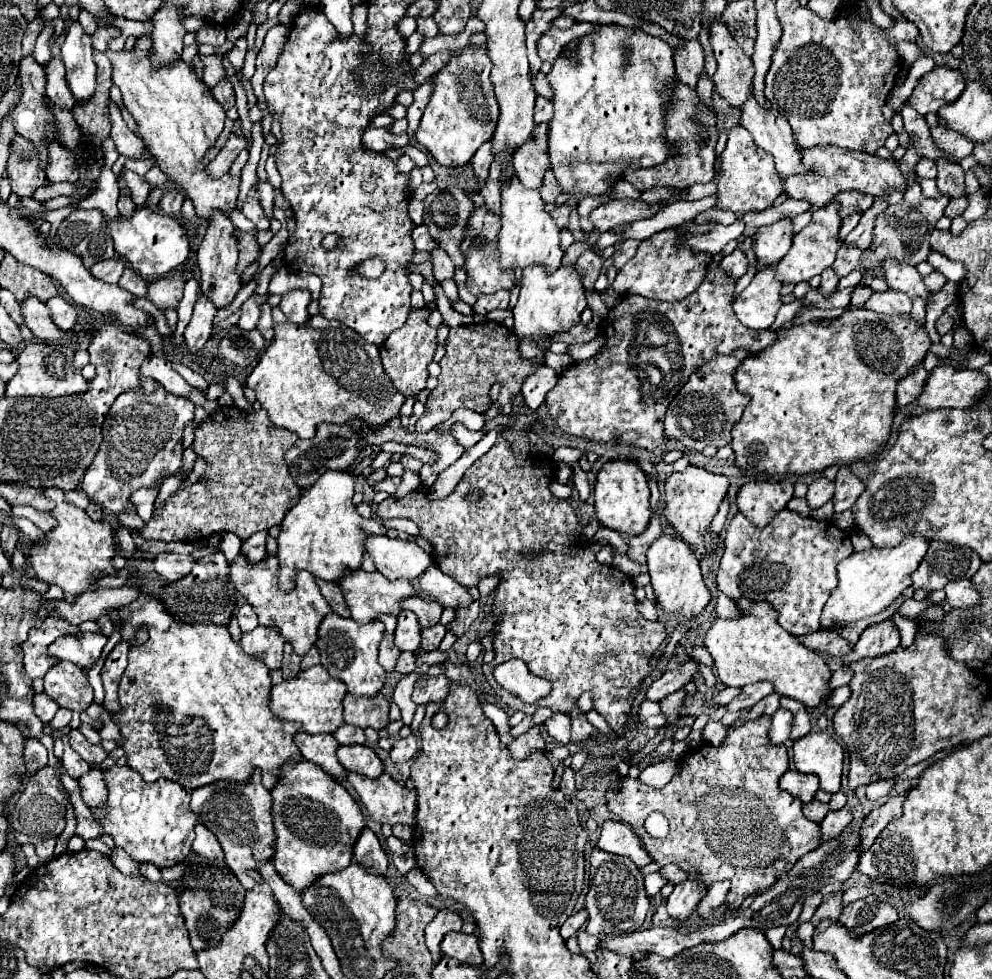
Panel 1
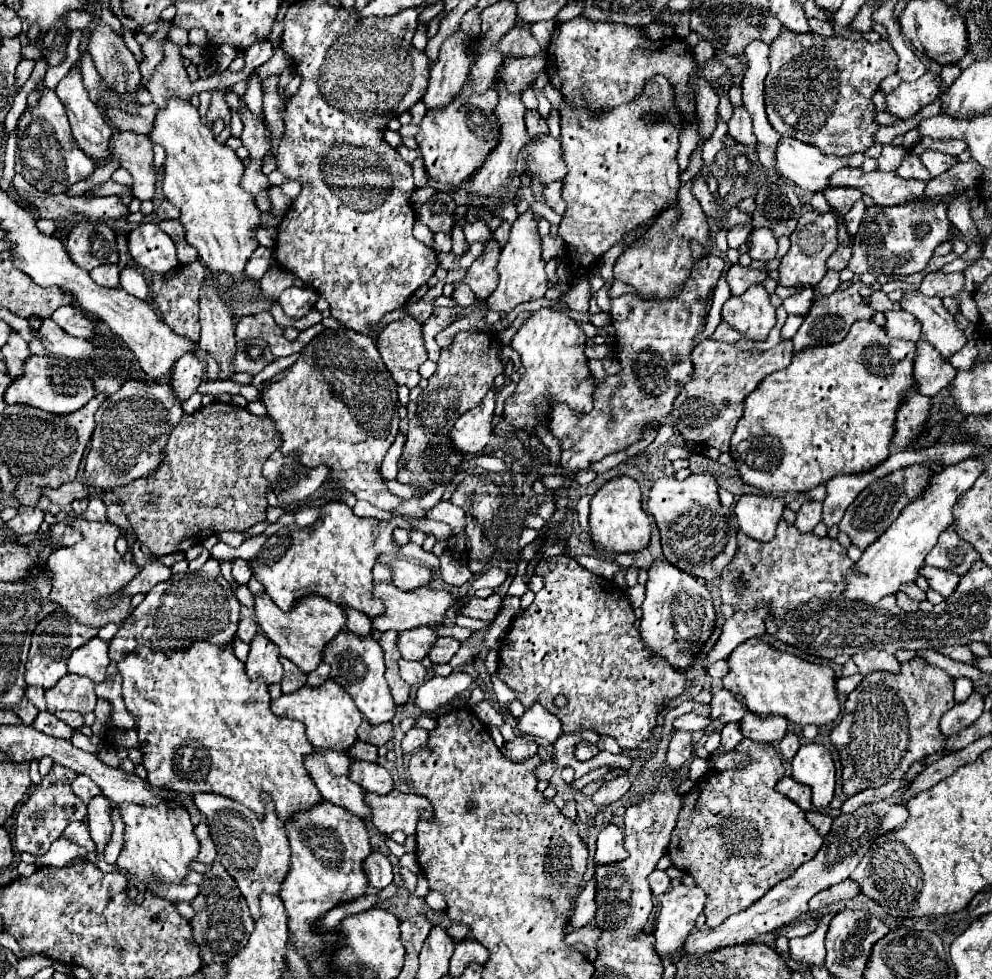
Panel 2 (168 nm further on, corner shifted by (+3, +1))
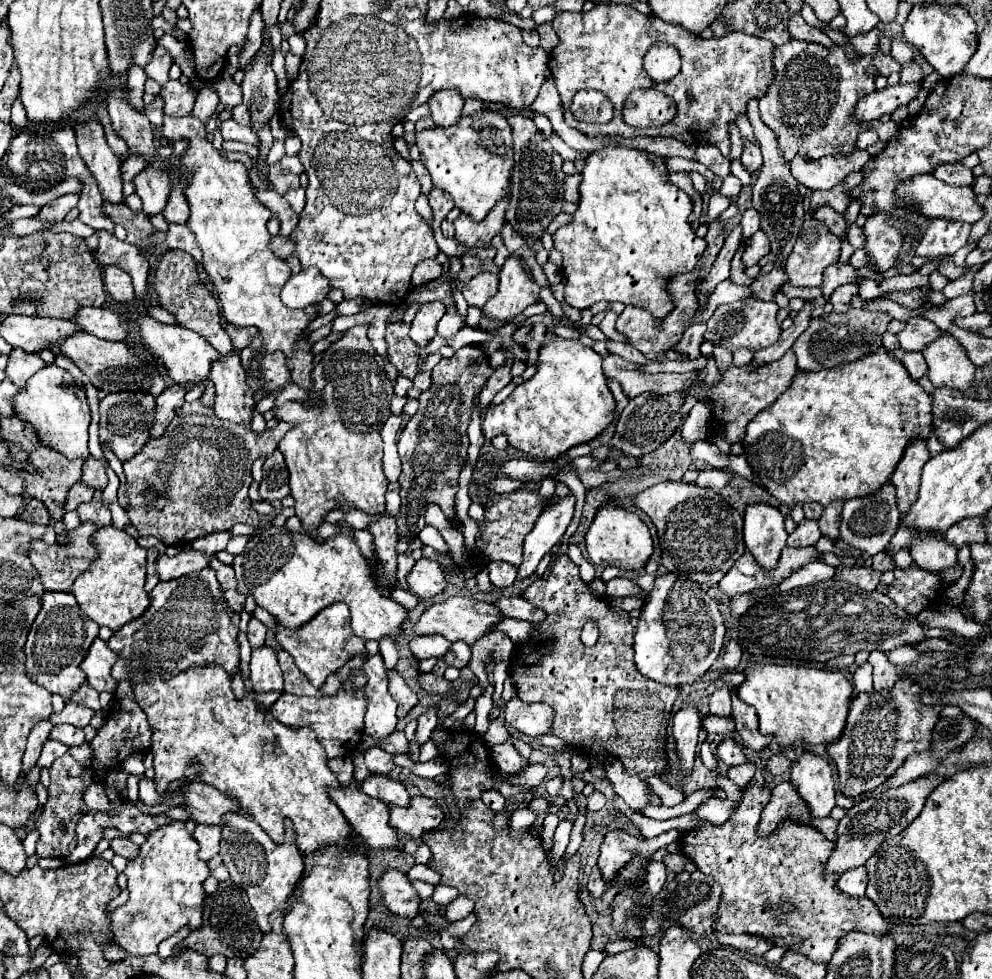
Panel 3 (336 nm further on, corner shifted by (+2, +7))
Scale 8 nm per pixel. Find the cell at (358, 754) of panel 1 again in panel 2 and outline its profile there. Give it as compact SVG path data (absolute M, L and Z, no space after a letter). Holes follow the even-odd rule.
M356 760L350 768L350 778L358 786L362 786L366 792L390 794L390 790L394 790L394 780L392 780L390 772L386 768L382 768L380 764Z

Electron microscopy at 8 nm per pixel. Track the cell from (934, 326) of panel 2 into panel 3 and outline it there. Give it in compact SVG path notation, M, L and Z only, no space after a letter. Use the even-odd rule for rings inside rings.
M941 330L939 338L923 350L929 366L929 380L937 388L965 390L973 384L975 364L969 360L963 344L949 332Z

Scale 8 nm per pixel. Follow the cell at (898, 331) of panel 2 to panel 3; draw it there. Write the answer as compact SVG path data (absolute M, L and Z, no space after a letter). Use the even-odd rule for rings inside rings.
M915 316L905 322L905 328L897 334L897 340L903 350L917 352L917 350L923 350L925 344L935 340L937 336L939 336L939 330L931 320L923 318L923 316Z

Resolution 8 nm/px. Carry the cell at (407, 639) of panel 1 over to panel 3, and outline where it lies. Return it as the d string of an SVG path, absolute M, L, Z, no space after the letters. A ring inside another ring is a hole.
M435 634L435 636L417 636L413 640L409 640L409 650L417 660L425 660L425 658L441 658L443 652L447 652L447 648L451 646L449 640L445 640L443 636Z

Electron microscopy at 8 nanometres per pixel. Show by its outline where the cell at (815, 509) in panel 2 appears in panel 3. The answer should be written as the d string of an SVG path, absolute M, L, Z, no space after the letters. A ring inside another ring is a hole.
M803 520L795 532L789 534L787 538L787 544L791 546L807 546L807 544L815 544L821 536L821 530L819 530L819 522L817 520Z

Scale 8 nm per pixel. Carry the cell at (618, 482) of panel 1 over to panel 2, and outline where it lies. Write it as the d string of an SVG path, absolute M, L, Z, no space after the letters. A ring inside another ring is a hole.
M628 476L606 482L590 500L590 536L596 550L614 554L634 554L650 544L650 520L642 510L642 492L636 480Z

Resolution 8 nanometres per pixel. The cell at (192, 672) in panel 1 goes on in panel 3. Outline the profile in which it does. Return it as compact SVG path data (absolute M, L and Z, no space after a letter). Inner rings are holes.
M139 658L131 660L131 682L135 702L147 714L151 726L151 752L155 756L155 782L159 792L175 780L207 782L225 796L239 802L245 814L249 814L277 844L283 842L283 818L291 818L297 832L297 846L303 854L313 852L325 844L347 846L353 834L341 810L327 794L329 786L339 786L335 774L327 768L327 754L319 744L311 728L291 728L273 720L267 708L259 708L255 692L245 692L243 698L235 698L231 690L231 676L219 664L201 664L183 670L171 678L153 678L143 668ZM265 744L275 746L273 752L265 750Z

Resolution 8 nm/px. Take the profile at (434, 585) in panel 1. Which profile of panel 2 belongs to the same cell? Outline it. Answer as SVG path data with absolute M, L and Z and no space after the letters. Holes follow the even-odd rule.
M494 592L488 598L472 598L470 604L462 608L462 614L470 618L478 618L478 620L494 620L502 608L502 598L504 594L500 592Z

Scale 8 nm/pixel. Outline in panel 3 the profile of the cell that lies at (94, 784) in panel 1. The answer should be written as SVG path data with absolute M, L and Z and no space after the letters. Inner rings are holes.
M117 838L117 840L111 840L111 850L115 854L121 854L125 858L131 858L139 850L139 846L135 846L129 838Z

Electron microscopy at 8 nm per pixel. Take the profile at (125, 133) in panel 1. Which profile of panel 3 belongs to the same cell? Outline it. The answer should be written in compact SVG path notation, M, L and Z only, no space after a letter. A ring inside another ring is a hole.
M145 166L143 172L139 172L135 176L133 184L135 184L135 192L143 200L143 212L147 216L159 214L165 208L167 196L171 192L167 172L159 170L159 168L153 168L153 166Z

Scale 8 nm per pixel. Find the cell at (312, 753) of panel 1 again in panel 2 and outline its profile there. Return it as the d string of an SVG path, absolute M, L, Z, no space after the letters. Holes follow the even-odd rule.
M314 752L304 760L304 766L324 800L346 808L362 820L370 820L370 806L364 802L366 792L348 778L350 760L346 752Z

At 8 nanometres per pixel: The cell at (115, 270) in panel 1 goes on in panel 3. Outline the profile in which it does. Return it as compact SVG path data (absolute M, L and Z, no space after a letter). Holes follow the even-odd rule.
M105 266L103 268L103 282L105 282L105 290L109 292L109 296L115 302L129 302L129 300L133 300L131 276L127 276L127 272L123 272L121 268Z

